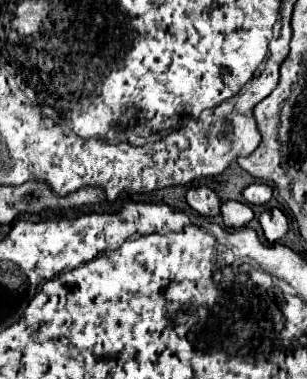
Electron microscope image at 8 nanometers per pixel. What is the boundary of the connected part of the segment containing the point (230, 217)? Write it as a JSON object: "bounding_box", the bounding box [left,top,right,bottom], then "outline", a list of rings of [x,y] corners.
{"bounding_box":[221,201,255,229],"outline":[[[227,201],[227,203],[221,205],[221,217],[223,217],[227,227],[239,229],[239,227],[249,225],[249,221],[255,217],[255,213],[253,213],[253,209],[247,203]]]}

